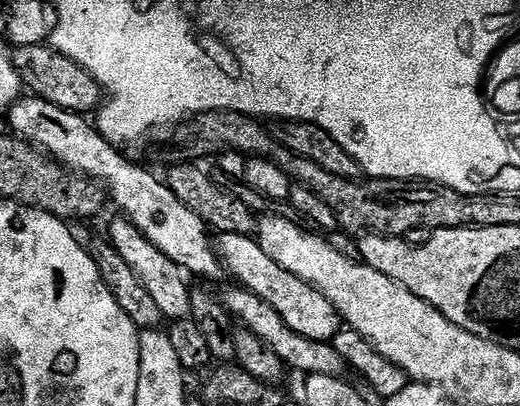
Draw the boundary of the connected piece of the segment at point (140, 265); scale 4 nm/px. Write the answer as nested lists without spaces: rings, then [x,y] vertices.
[[[125,218],[117,219],[110,224],[109,243],[118,251],[120,258],[124,258],[124,262],[128,262],[128,266],[132,266],[132,274],[136,274],[136,278],[140,278],[144,290],[148,290],[148,294],[152,294],[156,307],[163,318],[170,322],[187,319],[192,306],[190,297],[192,284],[186,281],[187,273],[154,246],[132,221]]]

